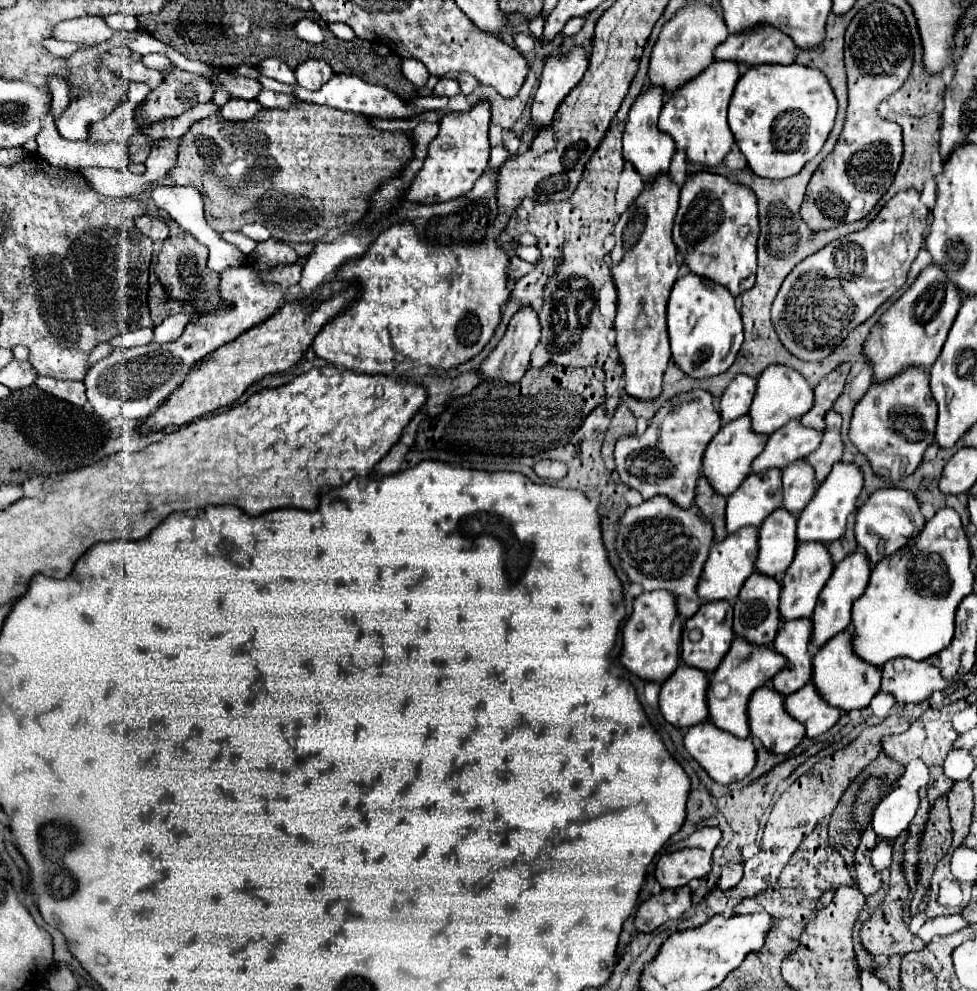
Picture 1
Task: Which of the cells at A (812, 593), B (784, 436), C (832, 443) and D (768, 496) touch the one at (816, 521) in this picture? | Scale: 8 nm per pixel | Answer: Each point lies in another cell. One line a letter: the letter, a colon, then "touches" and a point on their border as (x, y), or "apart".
A: touches (813, 541)
B: apart
C: touches (831, 470)
D: apart

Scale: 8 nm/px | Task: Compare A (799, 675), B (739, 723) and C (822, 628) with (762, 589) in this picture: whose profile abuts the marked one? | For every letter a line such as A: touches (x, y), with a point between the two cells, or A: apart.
A: touches (777, 632)
B: touches (752, 641)
C: apart

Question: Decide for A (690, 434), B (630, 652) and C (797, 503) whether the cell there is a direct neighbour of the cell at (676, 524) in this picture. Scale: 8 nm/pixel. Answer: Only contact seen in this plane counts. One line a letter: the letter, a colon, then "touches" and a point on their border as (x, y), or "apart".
A: touches (671, 499)
B: touches (673, 595)
C: apart

